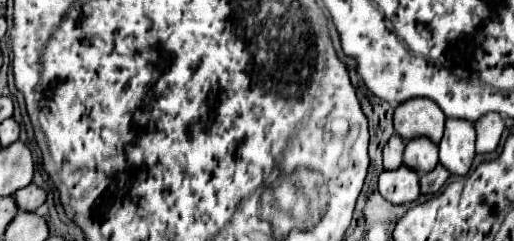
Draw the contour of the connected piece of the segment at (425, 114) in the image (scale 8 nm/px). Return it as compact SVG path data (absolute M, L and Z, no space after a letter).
M409 99L395 109L393 115L395 131L405 141L415 137L429 137L433 143L439 143L443 135L445 115L429 99Z

